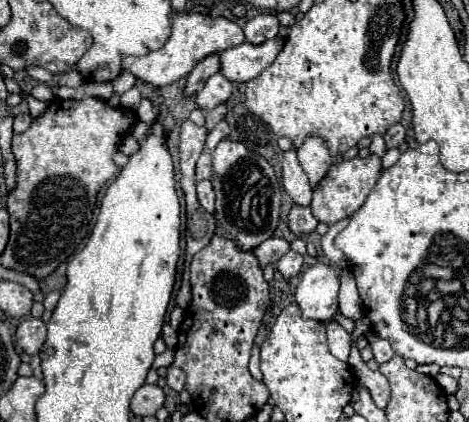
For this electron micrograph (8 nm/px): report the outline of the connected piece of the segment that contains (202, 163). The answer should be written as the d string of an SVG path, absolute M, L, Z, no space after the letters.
M203 151L197 161L197 181L209 179L209 177L211 177L211 153Z

